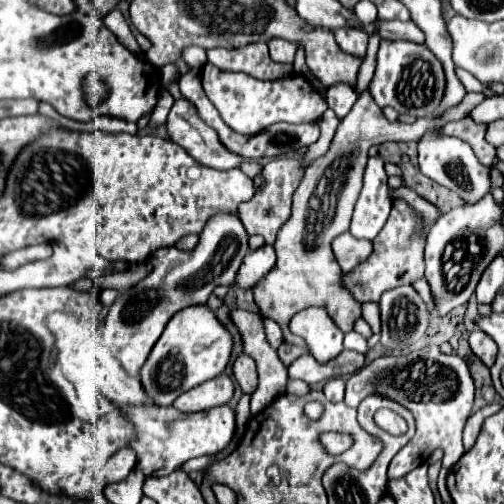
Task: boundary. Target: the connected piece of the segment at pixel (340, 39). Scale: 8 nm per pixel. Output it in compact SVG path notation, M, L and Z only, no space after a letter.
M339 27L335 31L335 39L345 53L355 55L355 57L365 57L369 35L365 35L361 27Z

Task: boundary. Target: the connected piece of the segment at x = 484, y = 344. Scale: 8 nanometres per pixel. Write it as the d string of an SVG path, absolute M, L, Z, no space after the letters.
M475 329L469 337L469 345L473 349L473 353L487 365L491 367L497 355L497 343L493 343L493 339L489 339L481 329Z

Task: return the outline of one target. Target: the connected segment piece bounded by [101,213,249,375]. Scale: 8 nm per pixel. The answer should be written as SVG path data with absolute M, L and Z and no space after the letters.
M217 213L209 217L203 231L199 233L199 243L191 251L179 251L177 247L165 247L151 255L153 275L163 277L165 281L145 281L137 283L139 299L131 299L131 289L121 293L111 305L105 323L103 323L103 345L121 361L123 369L129 375L139 375L145 365L153 345L161 337L167 321L183 307L195 303L207 303L211 289L217 285L233 285L235 273L241 265L243 255L249 251L249 235L239 219L233 213Z

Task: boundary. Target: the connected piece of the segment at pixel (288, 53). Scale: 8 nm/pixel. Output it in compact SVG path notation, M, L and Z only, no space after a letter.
M271 39L267 45L269 45L271 57L273 57L277 63L289 63L289 65L293 65L293 61L295 61L295 51L297 51L297 45L295 45L295 43L289 43L289 41L285 41L285 39Z

